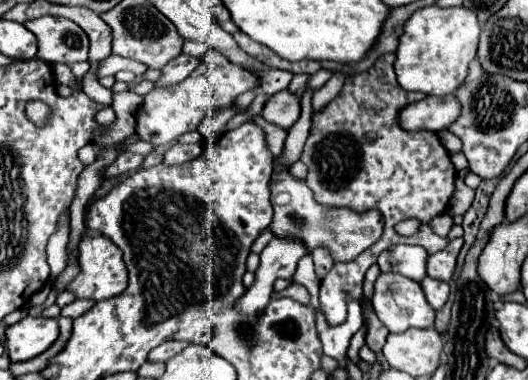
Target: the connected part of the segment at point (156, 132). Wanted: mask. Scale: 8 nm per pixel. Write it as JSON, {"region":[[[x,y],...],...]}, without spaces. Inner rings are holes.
{"region":[[[209,49],[207,55],[201,59],[199,67],[179,85],[169,89],[153,89],[145,95],[145,103],[141,105],[137,113],[137,133],[143,141],[157,145],[177,141],[183,133],[197,129],[201,125],[201,119],[209,115],[215,109],[225,109],[235,103],[239,95],[243,95],[249,89],[255,89],[257,77],[237,65],[229,65],[229,61],[217,51]]]}

